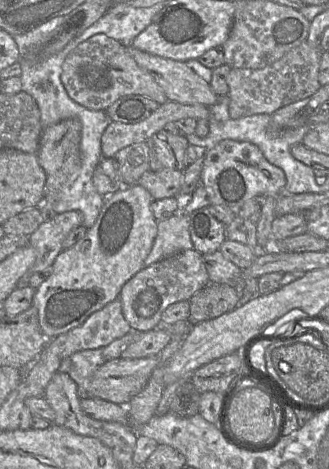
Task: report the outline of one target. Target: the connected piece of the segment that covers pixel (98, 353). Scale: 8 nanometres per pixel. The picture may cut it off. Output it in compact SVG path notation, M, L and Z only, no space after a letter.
M102 348L83 350L65 358L57 372L66 373L71 377L77 384L82 398L86 381L105 362L106 360L102 355Z

